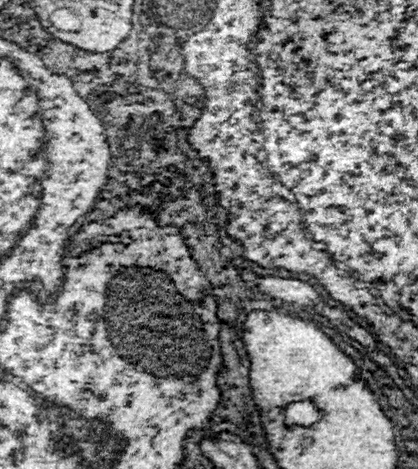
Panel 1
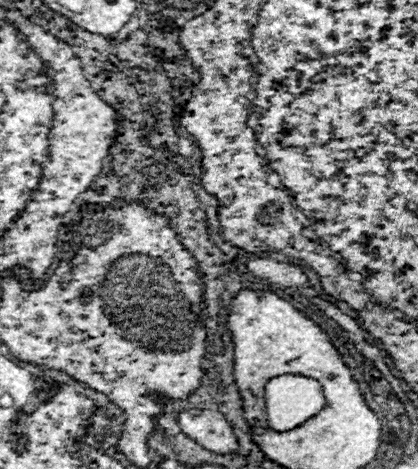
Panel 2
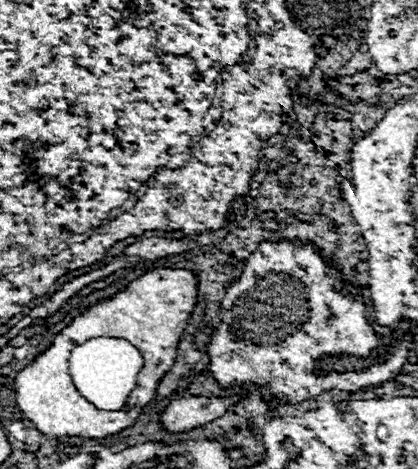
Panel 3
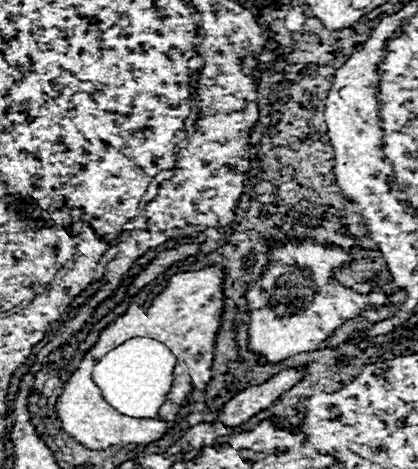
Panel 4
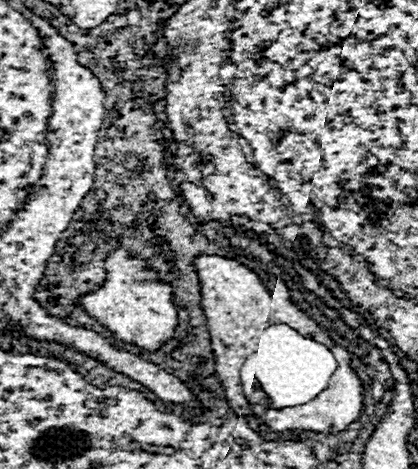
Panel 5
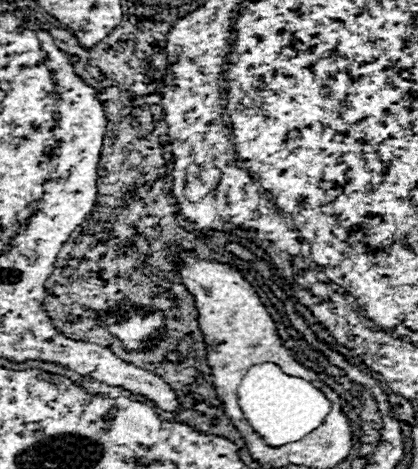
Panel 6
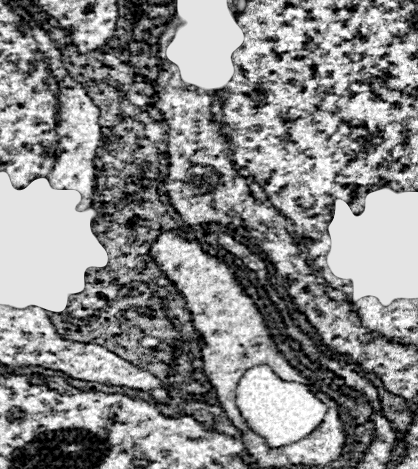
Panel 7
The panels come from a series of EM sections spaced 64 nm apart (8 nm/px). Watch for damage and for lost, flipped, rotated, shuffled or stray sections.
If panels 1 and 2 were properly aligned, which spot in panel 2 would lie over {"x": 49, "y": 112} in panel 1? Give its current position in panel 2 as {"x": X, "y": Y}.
{"x": 52, "y": 87}

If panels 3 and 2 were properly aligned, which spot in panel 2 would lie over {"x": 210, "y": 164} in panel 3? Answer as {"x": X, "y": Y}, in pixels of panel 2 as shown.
{"x": 238, "y": 175}

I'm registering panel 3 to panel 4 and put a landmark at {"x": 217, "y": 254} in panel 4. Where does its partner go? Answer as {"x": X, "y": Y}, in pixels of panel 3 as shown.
{"x": 210, "y": 255}

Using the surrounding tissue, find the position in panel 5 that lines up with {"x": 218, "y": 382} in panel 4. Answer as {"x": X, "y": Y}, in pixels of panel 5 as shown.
{"x": 215, "y": 377}

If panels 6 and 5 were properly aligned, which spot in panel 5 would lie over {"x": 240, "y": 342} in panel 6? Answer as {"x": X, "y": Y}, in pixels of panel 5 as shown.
{"x": 238, "y": 328}

